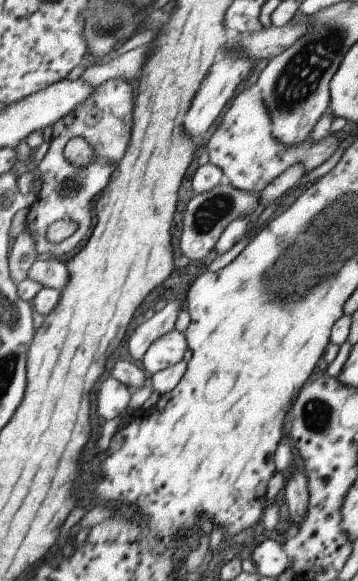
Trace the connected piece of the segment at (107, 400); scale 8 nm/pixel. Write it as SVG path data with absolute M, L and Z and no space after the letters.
M113 377L102 381L95 399L95 411L102 423L111 421L115 417L122 417L123 421L118 425L122 427L129 420L129 417L123 416L123 413L129 403L130 394L131 391Z

